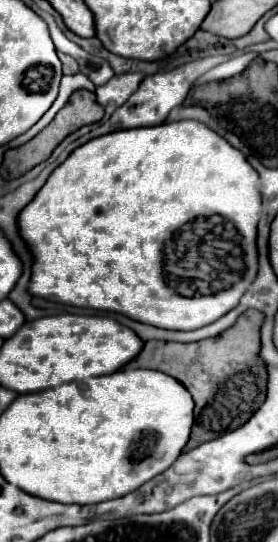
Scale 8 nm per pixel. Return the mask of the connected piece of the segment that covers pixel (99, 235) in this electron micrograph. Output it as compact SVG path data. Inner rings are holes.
M183 119L175 123L163 123L157 127L137 127L137 129L107 133L75 149L67 157L67 161L61 163L51 173L51 177L41 187L37 197L19 213L21 237L29 243L29 249L35 257L29 293L35 297L43 297L43 299L73 305L73 307L121 313L135 321L149 323L161 329L179 329L179 331L201 329L205 325L215 323L219 317L223 317L233 307L237 307L243 293L249 289L249 285L253 283L253 277L257 275L259 213L261 213L261 185L259 185L257 171L249 165L249 161L239 149L229 145L227 139L223 139L207 125L201 125L199 121L193 121L193 119Z

